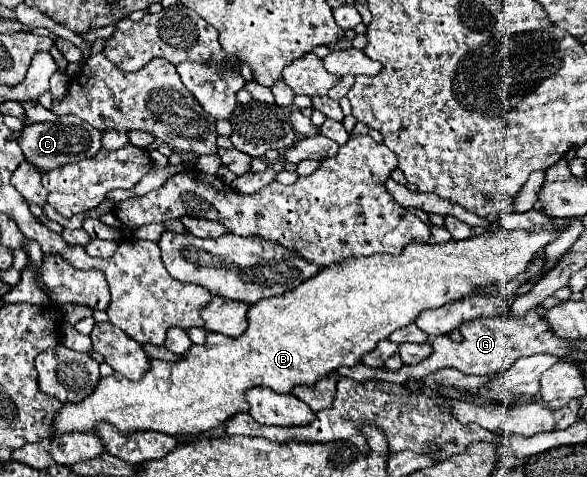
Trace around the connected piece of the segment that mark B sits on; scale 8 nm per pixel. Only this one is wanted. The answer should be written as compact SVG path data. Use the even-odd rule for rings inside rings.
M558 227L556 229L538 229L536 233L526 233L526 231L506 231L506 233L484 233L478 237L470 237L470 239L462 239L462 241L448 241L448 243L424 243L424 245L408 245L400 255L388 255L388 253L378 253L378 255L370 255L370 257L354 257L330 267L324 267L316 277L304 281L300 287L296 287L292 293L286 293L286 297L272 297L272 299L264 299L252 305L252 309L248 311L248 329L238 335L238 337L228 337L224 333L216 333L210 331L206 335L206 343L204 345L192 345L178 361L160 361L160 359L152 359L150 361L150 369L142 375L142 379L138 381L128 381L126 377L122 377L120 373L112 373L110 377L102 377L96 385L96 389L92 391L92 395L88 395L86 399L82 399L80 403L64 403L62 409L56 413L54 421L52 421L52 437L60 435L60 433L96 433L96 427L100 423L110 423L114 425L120 433L124 435L132 435L138 431L158 431L158 433L166 433L166 435L198 435L204 433L208 429L214 429L222 423L226 423L232 415L240 413L240 411L248 411L248 401L244 399L246 391L252 387L270 387L276 393L290 393L294 385L312 385L316 383L320 377L326 377L330 371L336 371L342 365L352 367L354 363L360 363L360 359L364 355L368 355L378 341L388 339L396 329L414 323L416 317L426 311L426 309L438 309L450 301L458 301L460 297L466 297L474 287L486 285L486 283L494 283L494 281L510 281L516 275L520 275L526 267L528 261L532 261L532 257L536 257L536 253L540 253L540 249L544 249L544 245L548 245L550 241L554 241L554 237L558 237Z

